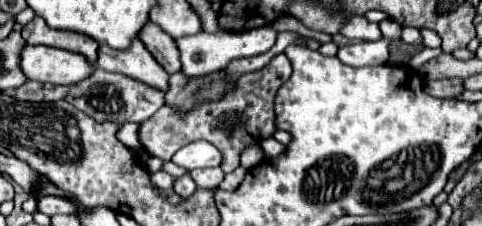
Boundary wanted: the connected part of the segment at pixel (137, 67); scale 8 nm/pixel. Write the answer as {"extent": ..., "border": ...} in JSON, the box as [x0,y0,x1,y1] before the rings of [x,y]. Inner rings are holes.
{"extent":[97,40,169,92],"border":[[[133,40],[131,48],[123,52],[101,46],[97,66],[107,72],[119,72],[131,76],[133,80],[139,80],[161,92],[169,88],[169,74],[159,62],[155,62],[151,52],[139,40]]]}

